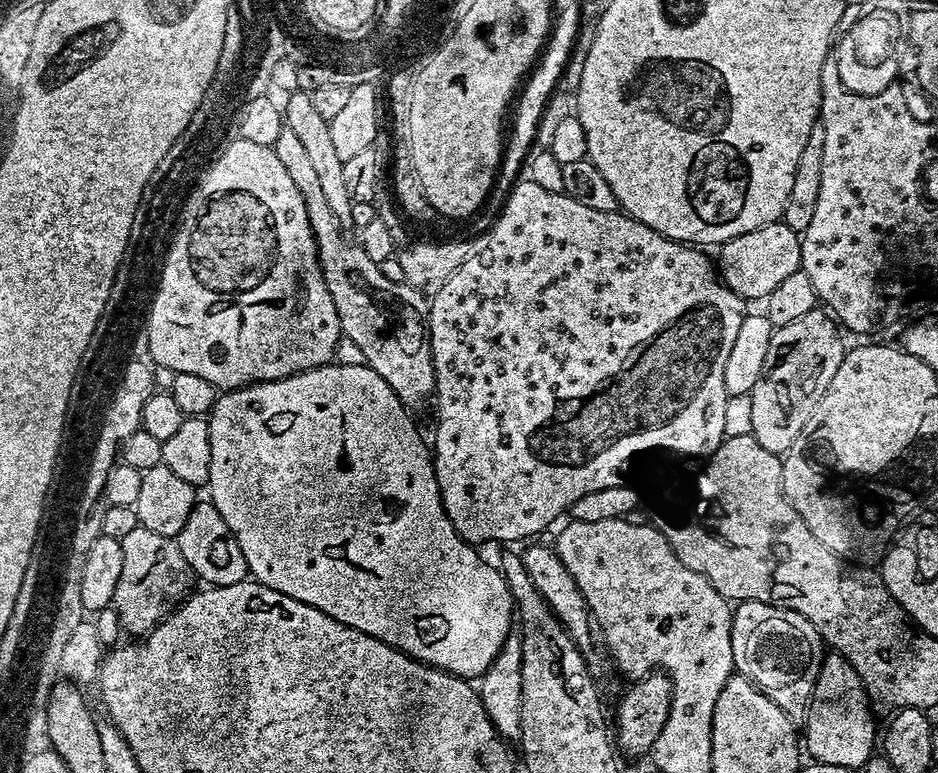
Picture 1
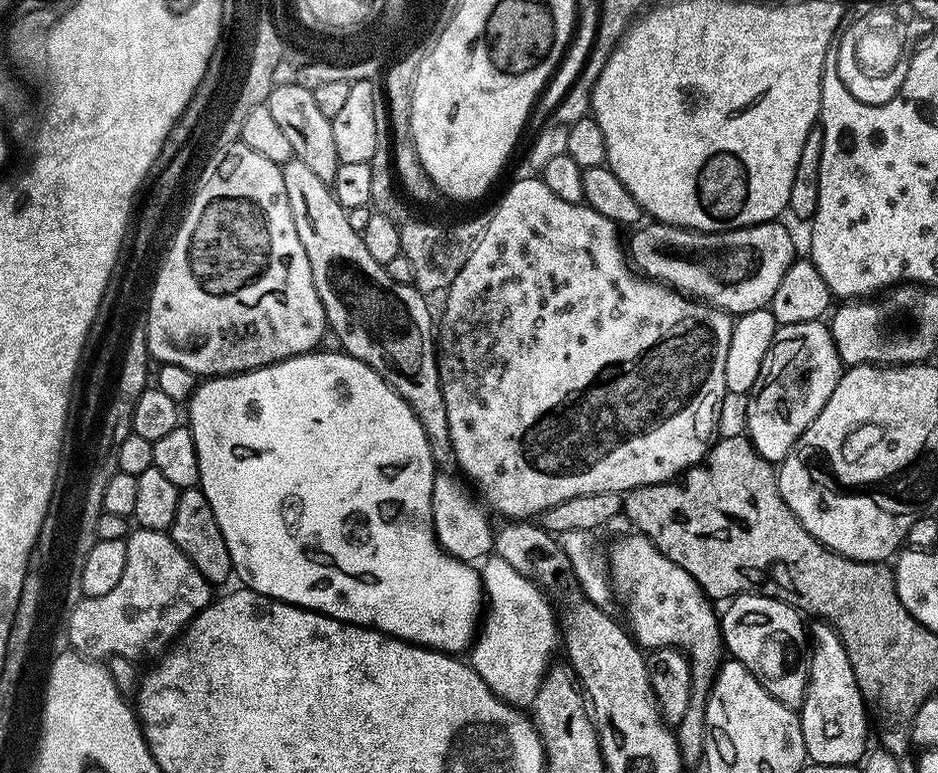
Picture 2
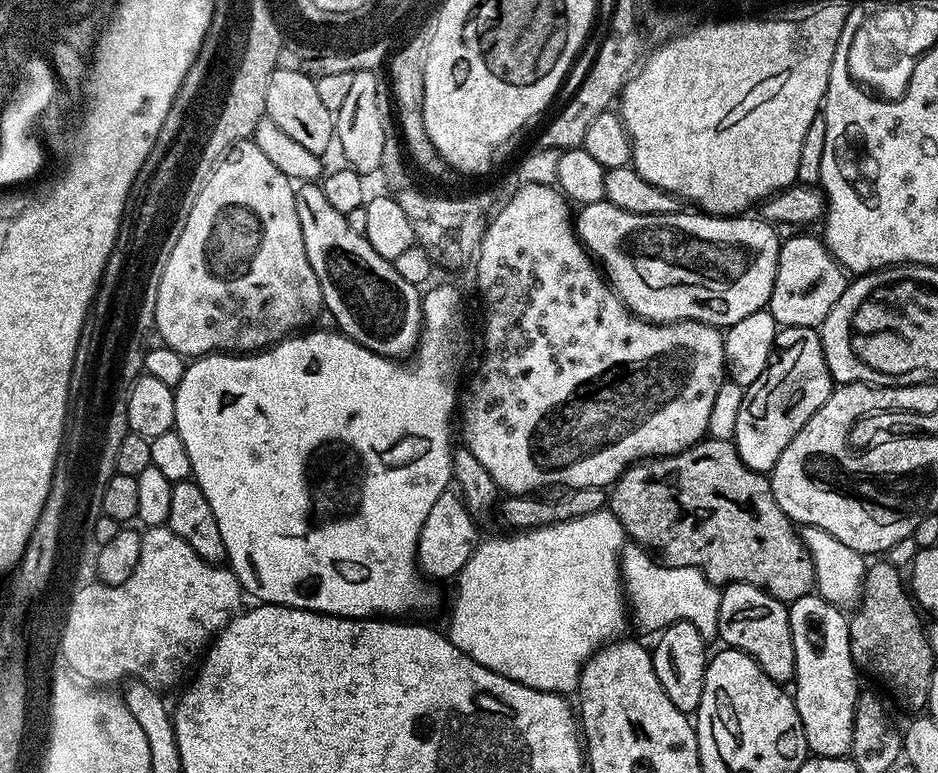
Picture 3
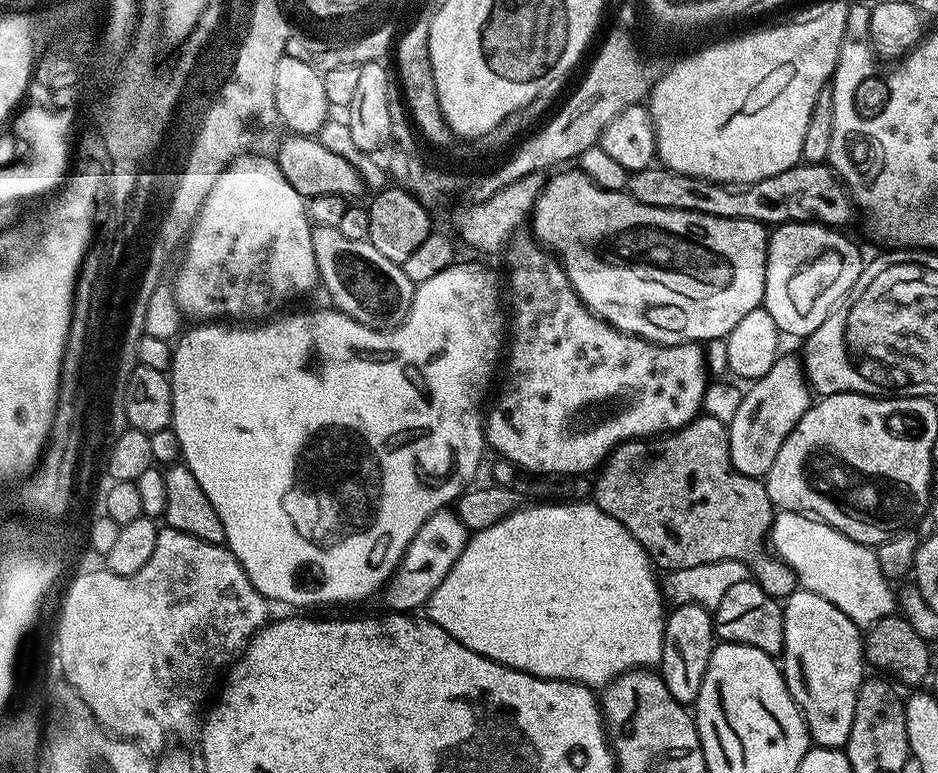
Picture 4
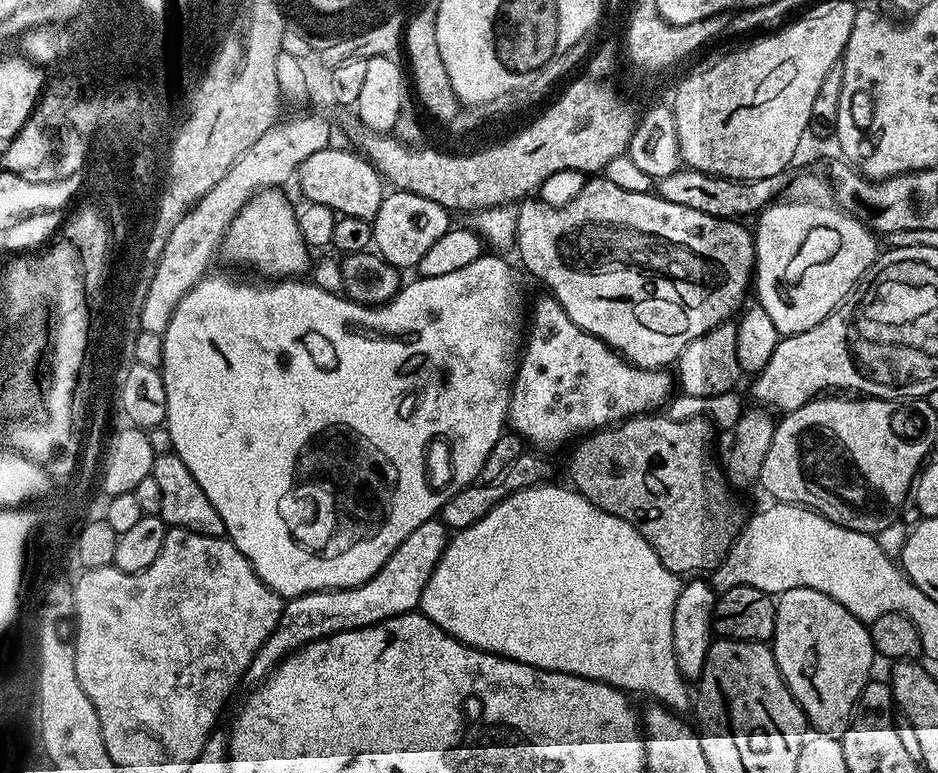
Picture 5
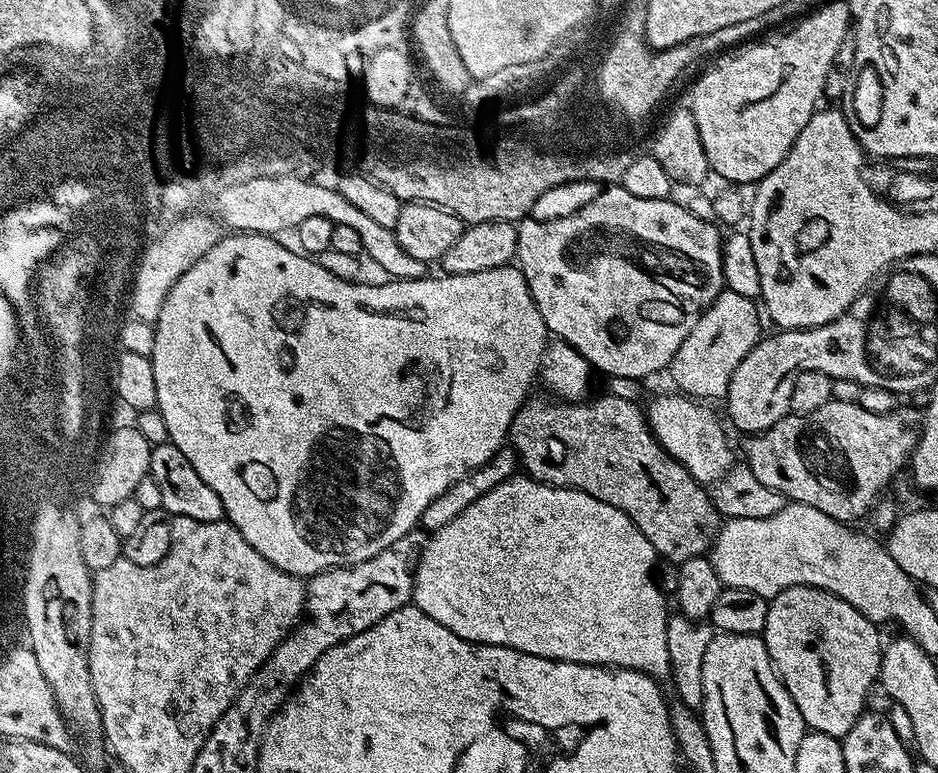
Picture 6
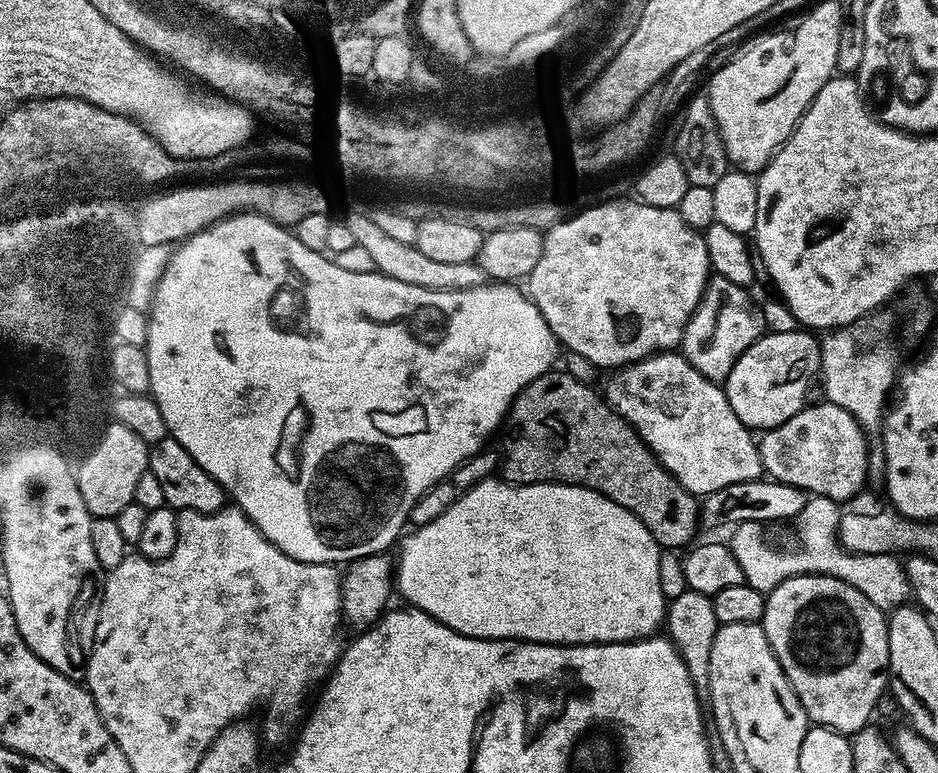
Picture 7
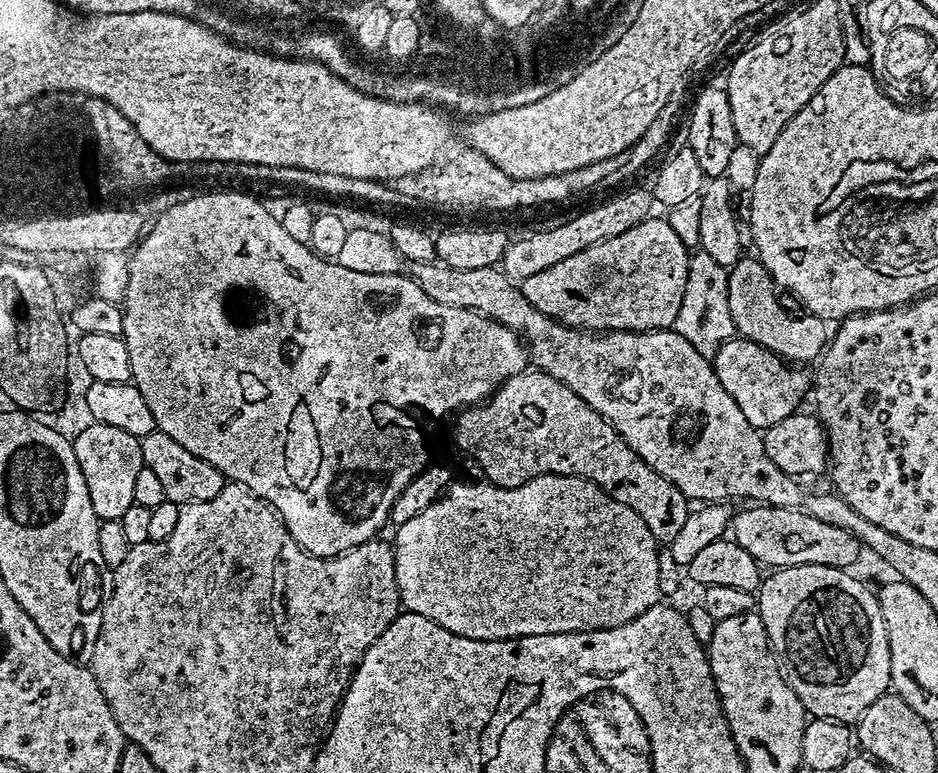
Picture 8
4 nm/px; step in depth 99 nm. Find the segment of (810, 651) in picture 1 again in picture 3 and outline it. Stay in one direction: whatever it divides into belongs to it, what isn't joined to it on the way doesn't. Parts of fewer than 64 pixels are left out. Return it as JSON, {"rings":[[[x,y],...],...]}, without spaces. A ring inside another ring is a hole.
{"rings":[[[749,584],[727,585],[720,593],[720,609],[718,610],[718,636],[725,640],[729,649],[744,652],[758,666],[762,666],[765,676],[781,685],[787,685],[796,675],[796,659],[794,658],[794,642],[790,634],[790,618],[788,604],[783,600],[775,600],[769,592],[763,592]]]}

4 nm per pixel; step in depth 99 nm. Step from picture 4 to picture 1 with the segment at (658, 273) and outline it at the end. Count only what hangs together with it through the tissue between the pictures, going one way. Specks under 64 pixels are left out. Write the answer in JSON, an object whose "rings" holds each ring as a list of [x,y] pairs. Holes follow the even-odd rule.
{"rings":[[[782,222],[764,224],[758,230],[750,230],[719,245],[718,275],[725,286],[744,301],[763,301],[776,289],[778,282],[801,271],[800,242],[801,237],[790,226]]]}

